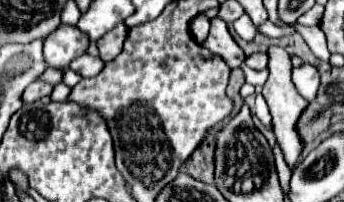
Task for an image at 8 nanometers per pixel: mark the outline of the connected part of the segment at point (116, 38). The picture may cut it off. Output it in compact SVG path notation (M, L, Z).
M118 25L118 29L112 29L106 37L102 37L98 41L98 49L100 49L100 57L104 63L112 61L120 51L122 51L122 45L124 45L124 39L128 35L128 27L124 25Z

